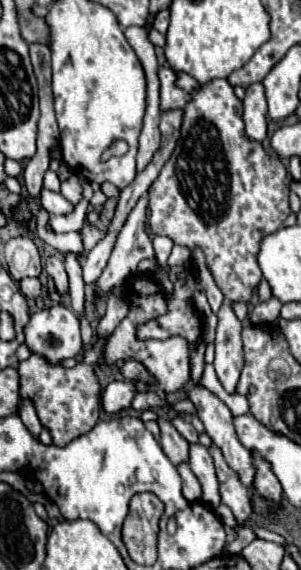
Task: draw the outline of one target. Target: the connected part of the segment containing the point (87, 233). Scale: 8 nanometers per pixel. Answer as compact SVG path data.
M85 224L83 228L81 228L81 240L83 240L83 252L81 254L77 254L77 258L79 260L83 260L85 256L87 256L87 252L97 244L97 242L101 242L103 240L103 230L99 230L95 224Z

